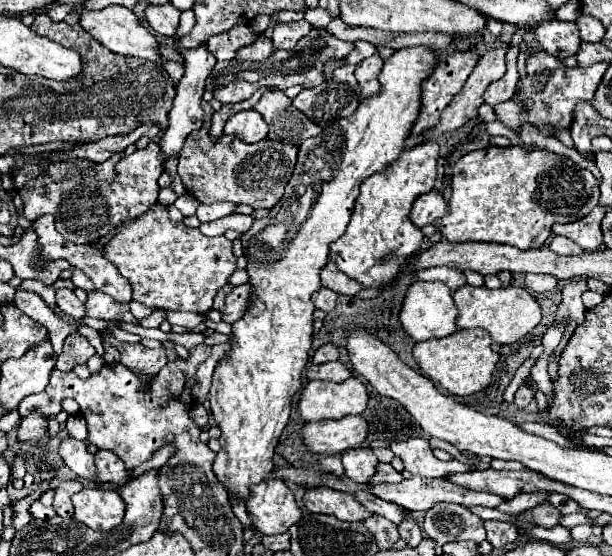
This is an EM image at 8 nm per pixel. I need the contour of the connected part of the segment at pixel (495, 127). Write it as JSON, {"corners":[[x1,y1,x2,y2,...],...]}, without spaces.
{"corners":[[494,121,491,123,487,123,487,131,489,132,489,134,491,136,504,136,507,137,509,140,511,140,511,145,512,146,522,146,525,147,528,150,534,150,537,149,536,147,533,146,526,146,517,136,516,134,509,130,508,128,506,128,503,124,501,124,501,122,499,121]]}

